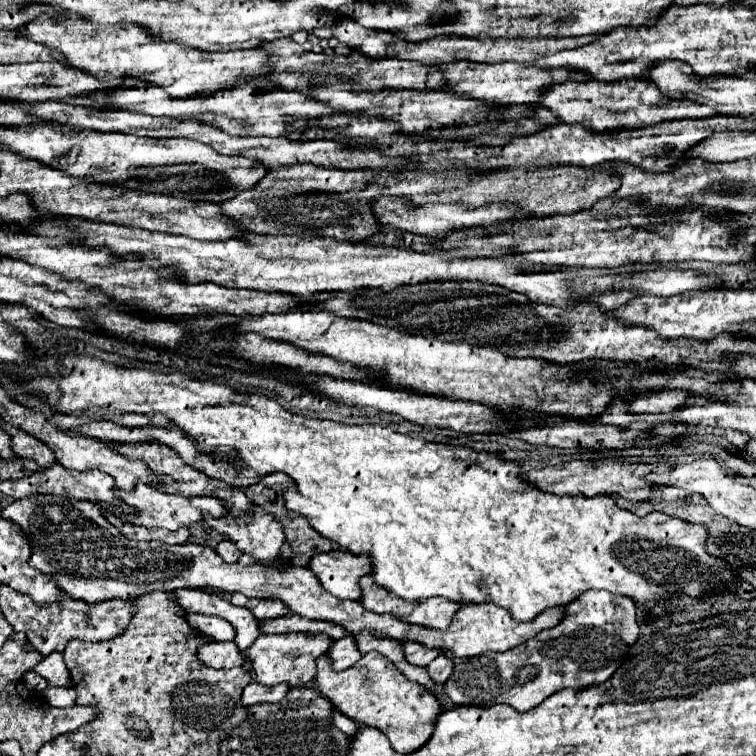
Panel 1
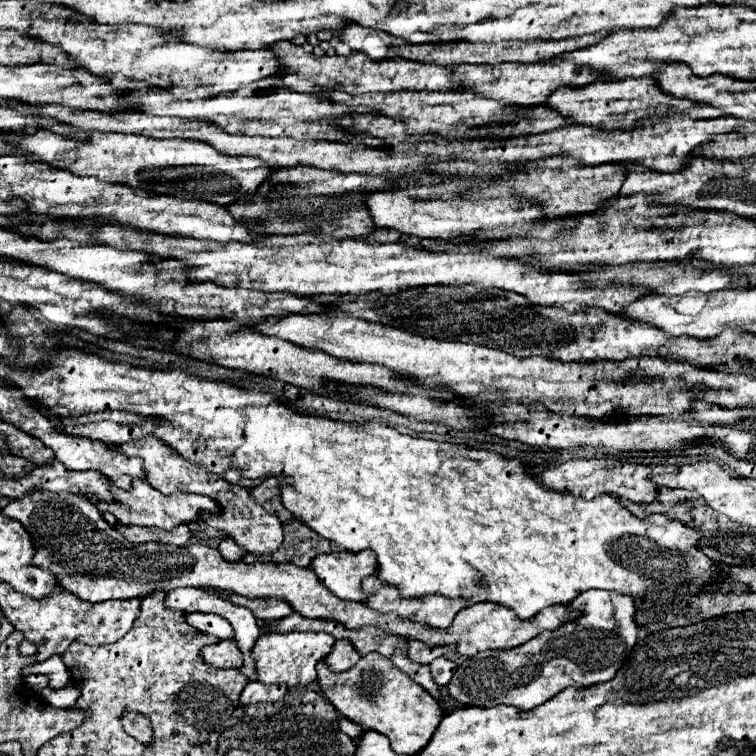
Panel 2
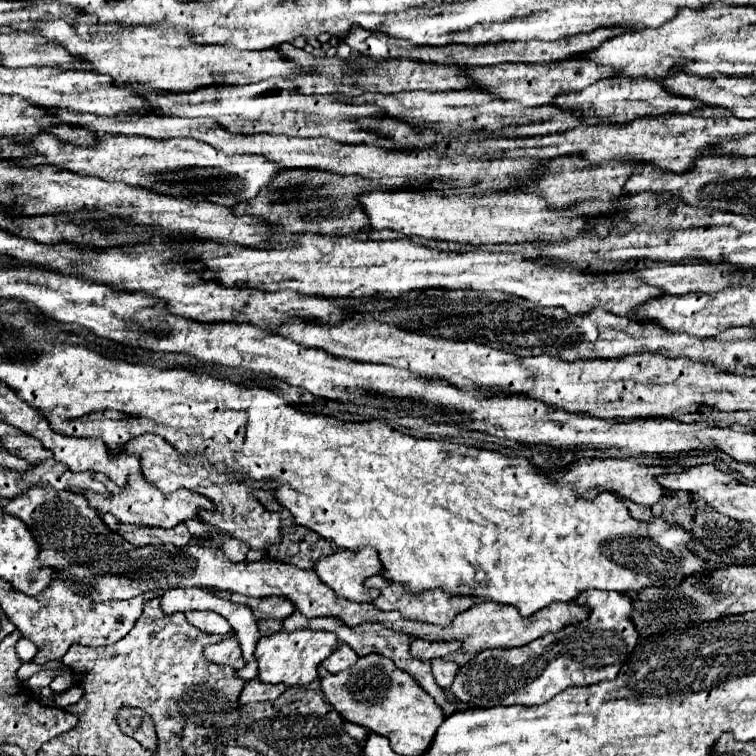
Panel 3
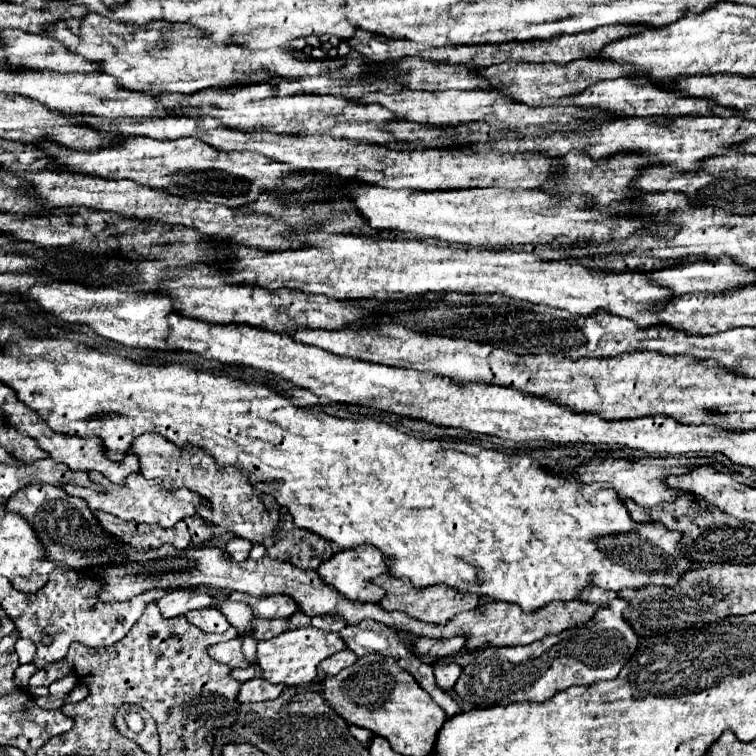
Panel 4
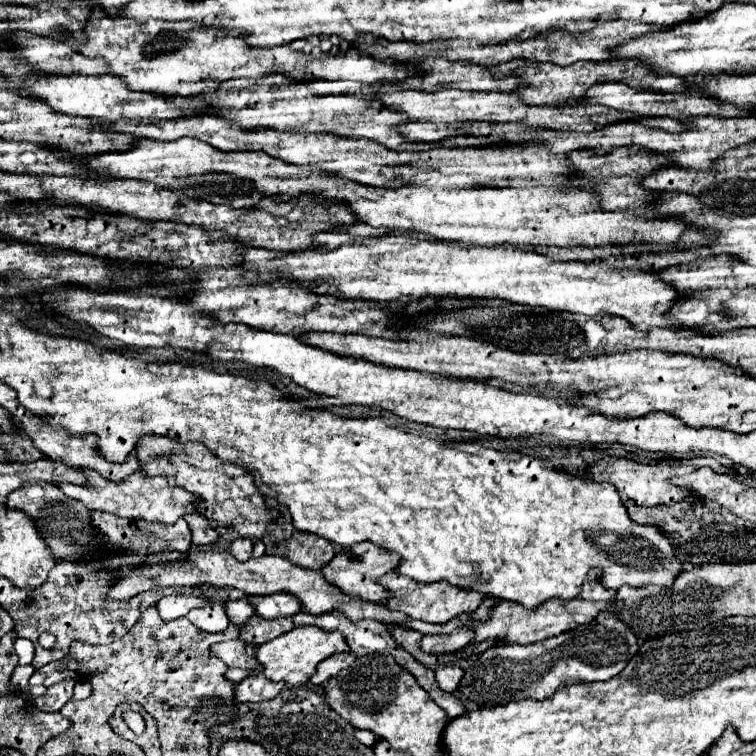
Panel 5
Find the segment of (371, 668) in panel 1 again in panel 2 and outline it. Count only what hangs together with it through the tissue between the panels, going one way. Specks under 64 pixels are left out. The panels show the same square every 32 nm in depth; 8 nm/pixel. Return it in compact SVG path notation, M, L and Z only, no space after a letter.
M370 652L362 656L356 666L346 672L334 674L324 660L318 664L318 684L334 708L348 720L354 720L362 728L372 728L390 738L392 748L398 754L416 754L432 738L444 710L420 684L412 682L400 672L386 656Z

